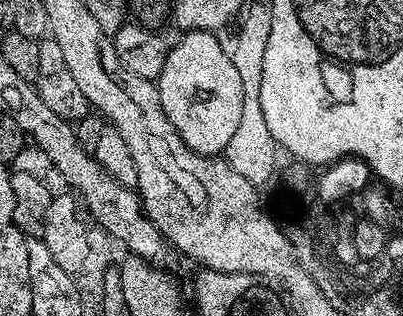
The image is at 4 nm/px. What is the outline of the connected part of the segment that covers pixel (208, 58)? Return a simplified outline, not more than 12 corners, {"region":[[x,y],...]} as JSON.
{"region":[[217,33],[167,49],[160,104],[188,148],[218,156],[244,108]]}

